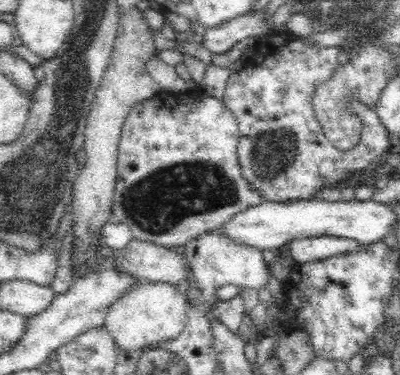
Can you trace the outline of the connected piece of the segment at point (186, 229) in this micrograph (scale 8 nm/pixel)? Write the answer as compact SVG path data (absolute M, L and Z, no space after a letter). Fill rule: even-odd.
M200 89L181 91L163 91L158 96L149 97L138 102L129 112L122 126L120 141L118 142L118 160L117 160L117 182L115 182L115 192L113 196L111 223L123 223L130 228L133 239L146 241L167 249L182 249L185 244L194 238L197 238L203 232L217 229L230 216L241 212L254 204L265 201L258 194L250 190L249 185L241 176L241 167L238 161L238 142L240 139L240 130L238 122L233 113L225 106L222 99L204 94Z

